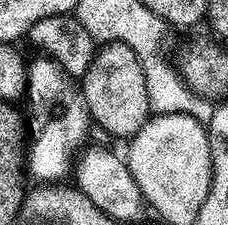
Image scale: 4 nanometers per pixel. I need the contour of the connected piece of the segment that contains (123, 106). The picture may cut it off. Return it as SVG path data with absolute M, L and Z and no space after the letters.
M106 42L95 51L90 65L80 78L84 107L93 123L99 124L111 137L135 136L150 119L150 103L142 64L128 46Z

